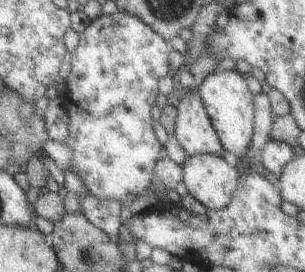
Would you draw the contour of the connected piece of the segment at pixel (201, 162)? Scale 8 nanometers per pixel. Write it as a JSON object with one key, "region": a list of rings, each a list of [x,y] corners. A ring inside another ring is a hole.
{"region":[[[206,153],[186,155],[180,171],[187,193],[204,208],[222,209],[228,205],[238,173],[222,156]]]}

